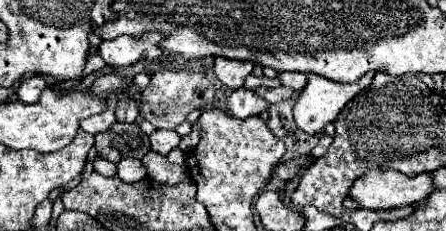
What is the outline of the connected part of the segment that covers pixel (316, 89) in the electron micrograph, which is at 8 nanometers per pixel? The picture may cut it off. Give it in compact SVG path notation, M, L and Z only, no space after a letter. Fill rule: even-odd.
M367 72L353 84L341 84L319 74L309 74L309 82L295 104L297 126L307 134L323 132L325 124L333 122L341 108L371 84L373 76L375 72Z

